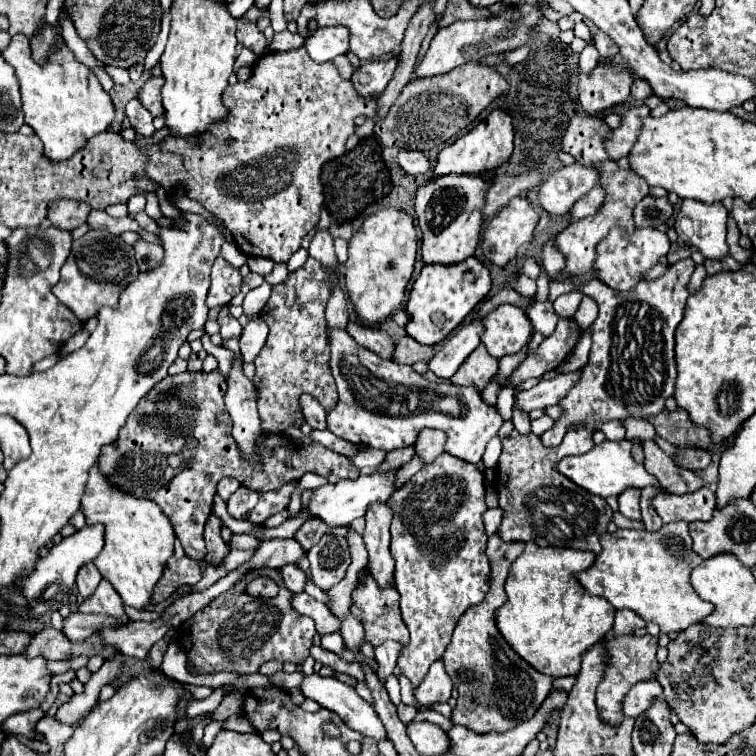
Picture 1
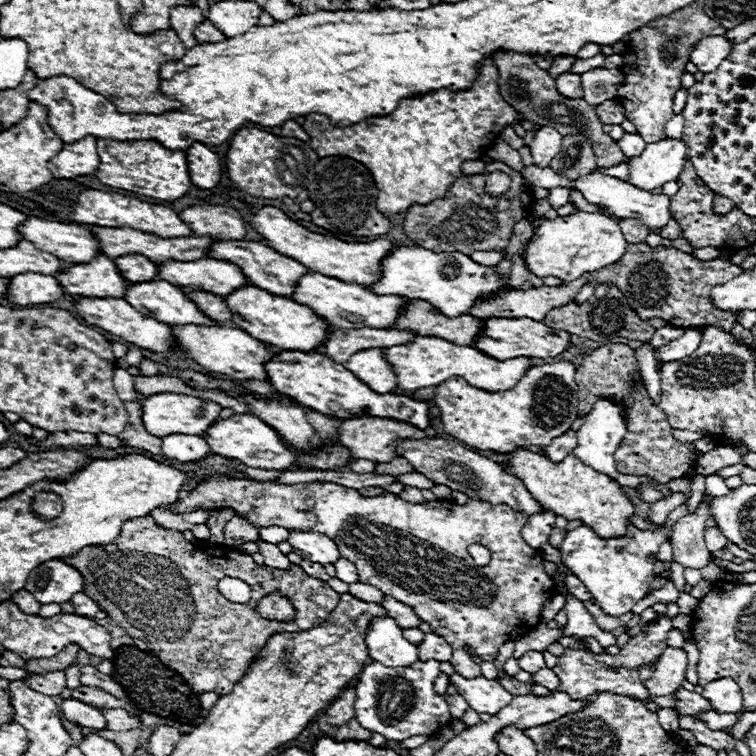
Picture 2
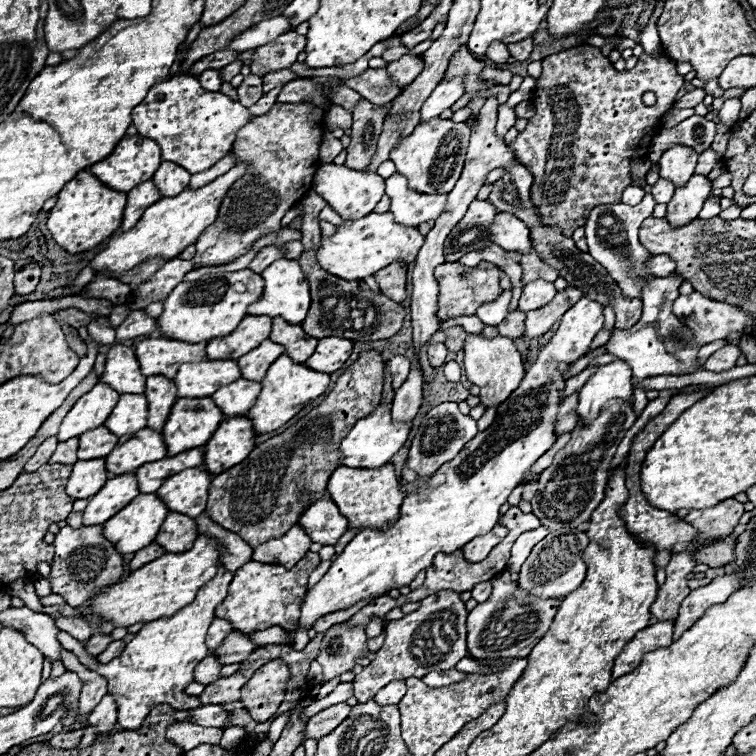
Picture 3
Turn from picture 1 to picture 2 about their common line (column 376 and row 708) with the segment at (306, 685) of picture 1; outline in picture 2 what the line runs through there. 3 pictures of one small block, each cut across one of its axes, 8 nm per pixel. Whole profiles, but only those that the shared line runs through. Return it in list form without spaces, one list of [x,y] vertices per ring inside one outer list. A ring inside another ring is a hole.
[[[720,678],[704,686],[704,696],[712,700],[716,712],[740,712],[742,710],[742,690],[732,678]]]

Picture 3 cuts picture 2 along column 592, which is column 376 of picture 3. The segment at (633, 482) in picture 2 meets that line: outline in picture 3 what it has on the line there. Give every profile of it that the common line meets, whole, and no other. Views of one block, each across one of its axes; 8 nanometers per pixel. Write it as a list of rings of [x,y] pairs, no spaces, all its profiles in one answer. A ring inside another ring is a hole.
[[[382,398],[376,410],[362,420],[354,424],[354,428],[348,432],[348,436],[340,444],[340,454],[344,456],[342,464],[354,466],[354,468],[380,468],[390,462],[390,458],[404,446],[408,432],[412,428],[412,422],[392,422],[392,404],[386,404]]]

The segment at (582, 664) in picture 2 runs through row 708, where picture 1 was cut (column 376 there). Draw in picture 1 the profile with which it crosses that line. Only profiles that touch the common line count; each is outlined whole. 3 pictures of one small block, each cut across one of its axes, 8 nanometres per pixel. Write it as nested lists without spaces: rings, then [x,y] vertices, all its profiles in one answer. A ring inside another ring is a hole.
[[[384,642],[384,644],[380,644],[376,650],[374,650],[374,656],[376,656],[376,660],[378,660],[378,664],[380,664],[380,668],[378,668],[378,678],[382,680],[382,686],[386,684],[386,678],[392,674],[392,670],[396,668],[396,658],[398,658],[398,654],[400,654],[400,644],[396,644],[396,642]]]

